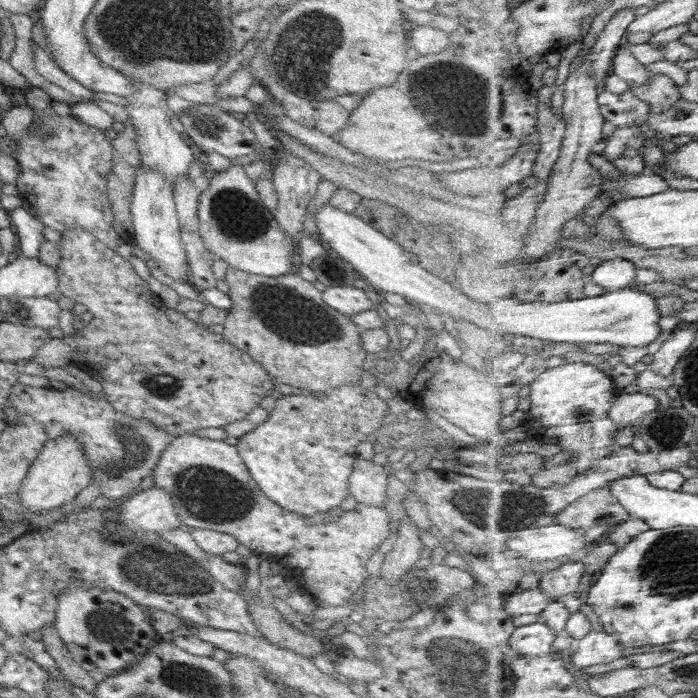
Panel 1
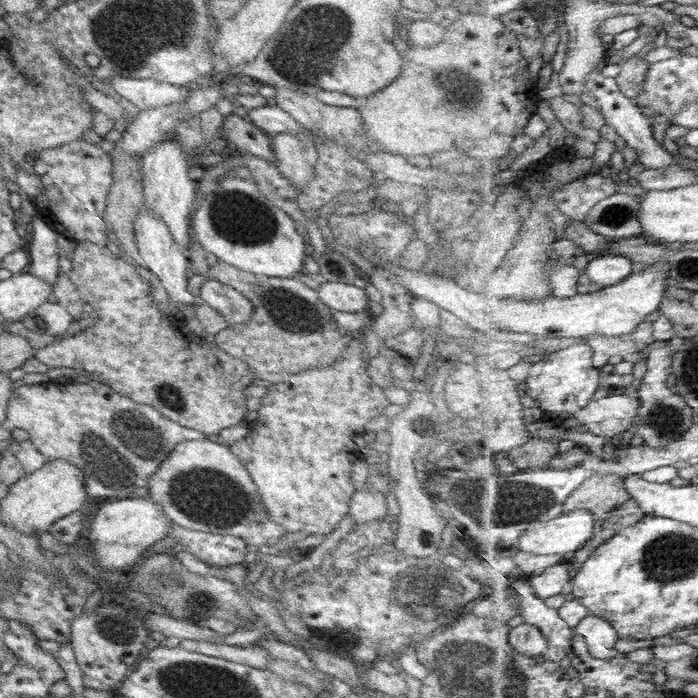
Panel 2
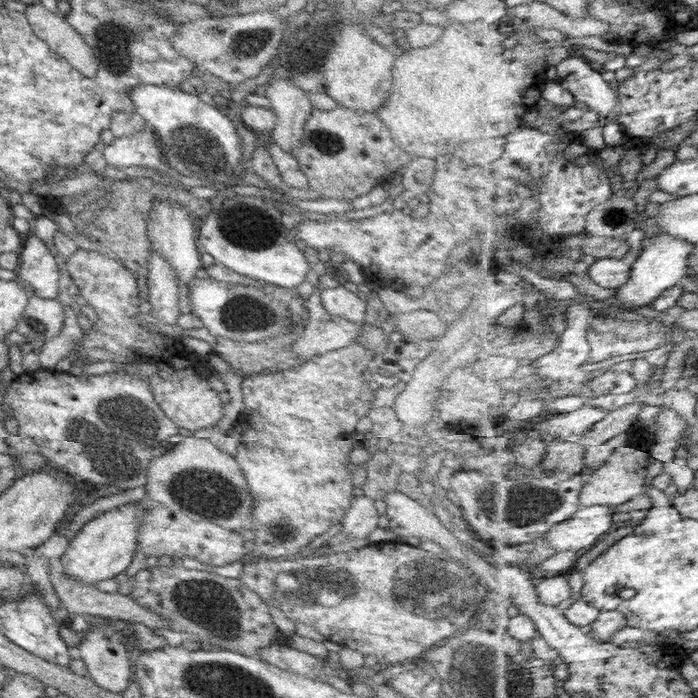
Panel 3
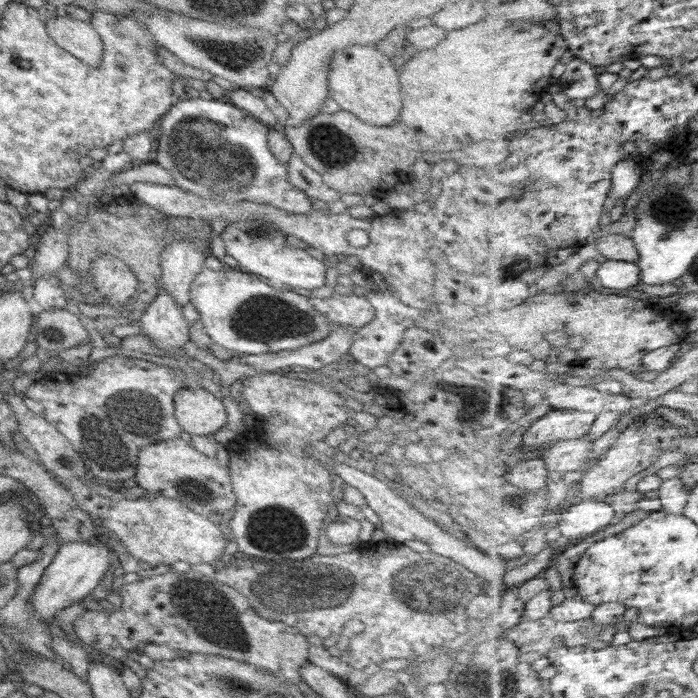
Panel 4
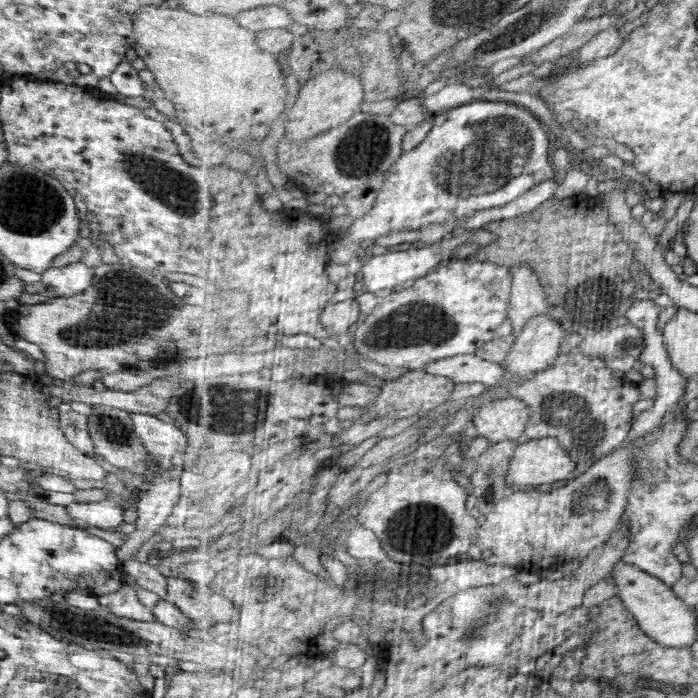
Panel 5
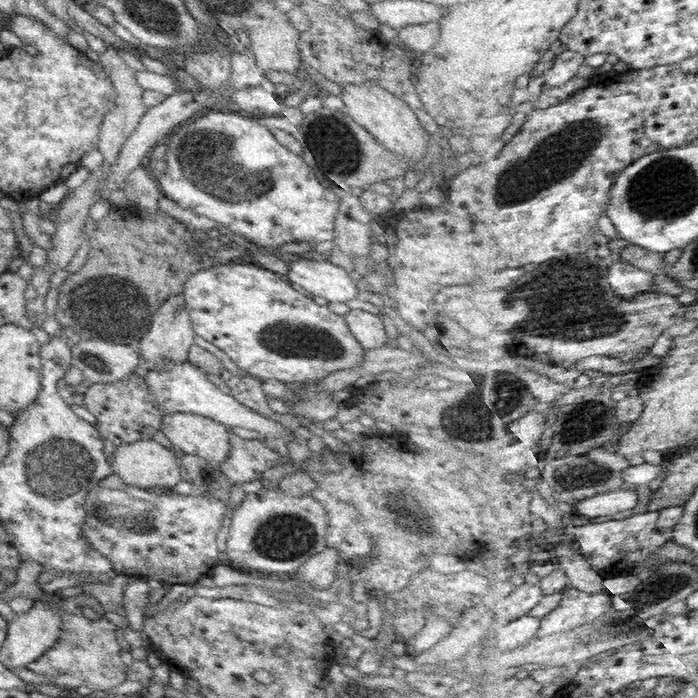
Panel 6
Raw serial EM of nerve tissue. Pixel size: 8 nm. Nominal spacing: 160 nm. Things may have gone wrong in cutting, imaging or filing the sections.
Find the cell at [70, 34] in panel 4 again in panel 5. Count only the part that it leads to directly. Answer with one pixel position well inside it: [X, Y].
[603, 45]

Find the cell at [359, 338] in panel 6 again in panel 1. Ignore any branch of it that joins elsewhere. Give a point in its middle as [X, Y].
[349, 302]

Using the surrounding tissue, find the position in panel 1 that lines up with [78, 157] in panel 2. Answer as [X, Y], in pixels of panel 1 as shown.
[83, 161]

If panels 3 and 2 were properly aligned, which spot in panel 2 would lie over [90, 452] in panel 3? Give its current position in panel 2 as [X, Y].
[88, 455]

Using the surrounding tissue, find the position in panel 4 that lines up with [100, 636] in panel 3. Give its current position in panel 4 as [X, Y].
[93, 635]

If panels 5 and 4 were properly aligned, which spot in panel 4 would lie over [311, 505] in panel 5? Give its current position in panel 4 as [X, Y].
[386, 505]

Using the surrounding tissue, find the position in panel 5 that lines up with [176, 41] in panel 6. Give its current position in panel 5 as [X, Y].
[526, 34]

